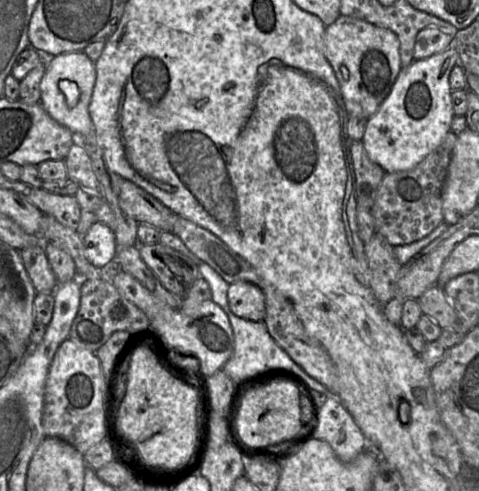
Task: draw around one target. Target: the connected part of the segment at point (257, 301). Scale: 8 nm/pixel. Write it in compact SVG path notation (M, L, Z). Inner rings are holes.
M249 282L229 284L227 298L229 307L236 316L251 321L264 321L265 295L257 285Z

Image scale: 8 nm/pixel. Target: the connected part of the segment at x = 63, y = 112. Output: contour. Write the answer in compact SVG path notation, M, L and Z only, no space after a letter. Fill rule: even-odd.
M83 51L60 54L48 59L45 74L40 83L40 104L59 124L73 134L85 136L93 131L89 104L96 82L96 67Z

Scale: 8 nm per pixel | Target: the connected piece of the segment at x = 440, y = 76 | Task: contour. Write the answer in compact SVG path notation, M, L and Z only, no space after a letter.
M454 46L430 57L414 60L407 68L402 68L389 95L377 112L368 119L362 142L371 161L381 166L386 173L407 171L415 168L443 142L451 131L453 113L449 76L459 64L459 56Z

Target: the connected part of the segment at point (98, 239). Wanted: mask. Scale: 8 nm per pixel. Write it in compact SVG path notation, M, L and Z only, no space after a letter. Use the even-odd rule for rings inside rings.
M96 221L83 236L84 254L96 268L110 268L116 263L118 246L114 231L105 223Z

